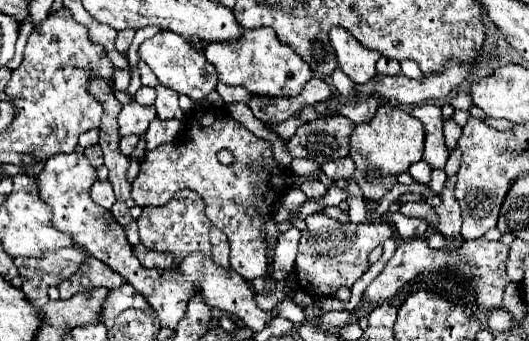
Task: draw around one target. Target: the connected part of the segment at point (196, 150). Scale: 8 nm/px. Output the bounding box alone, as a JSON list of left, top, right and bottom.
[131,108,305,280]

